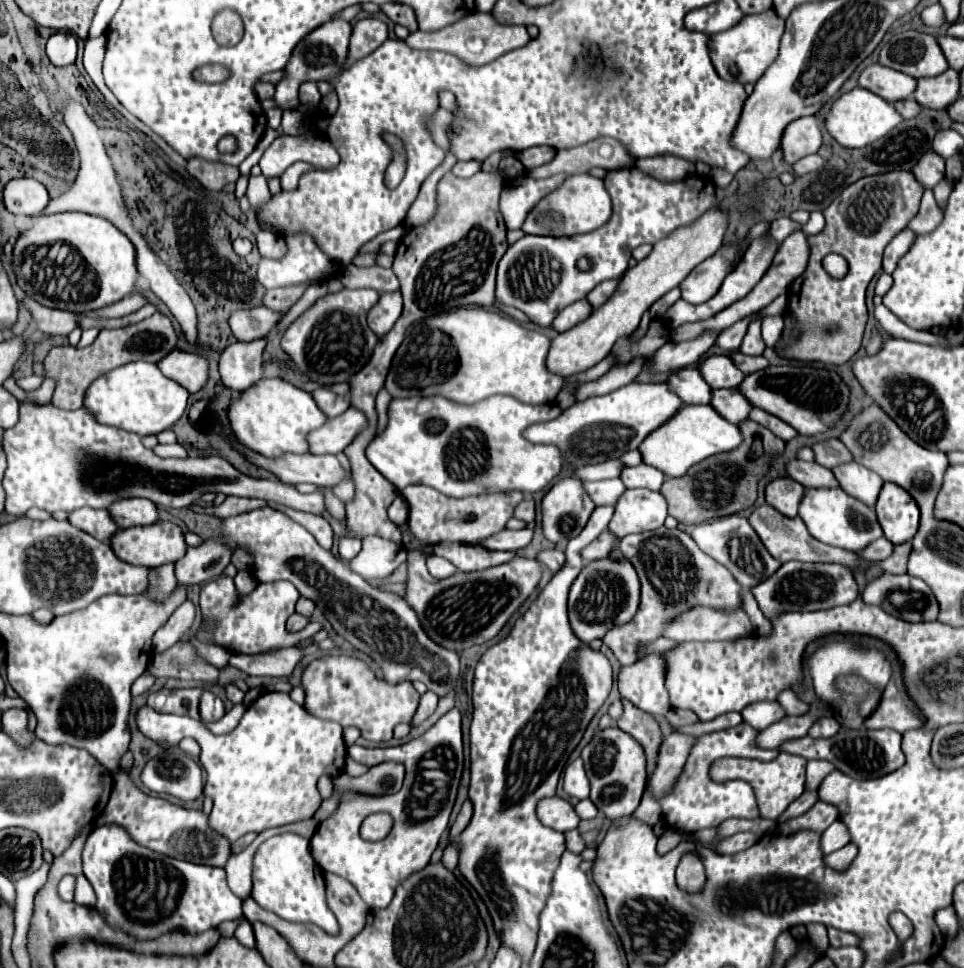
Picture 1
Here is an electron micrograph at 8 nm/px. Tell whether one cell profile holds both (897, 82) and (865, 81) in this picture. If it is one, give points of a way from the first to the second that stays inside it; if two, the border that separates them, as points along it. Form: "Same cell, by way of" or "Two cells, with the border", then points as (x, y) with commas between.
Same cell, by way of (873, 83)

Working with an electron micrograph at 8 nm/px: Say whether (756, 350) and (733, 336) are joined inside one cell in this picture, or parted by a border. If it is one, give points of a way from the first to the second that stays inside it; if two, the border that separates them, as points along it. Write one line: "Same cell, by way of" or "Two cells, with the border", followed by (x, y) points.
Two cells, with the border (739, 351), (740, 346), (742, 345), (742, 340), (746, 335), (749, 323), (756, 316)

